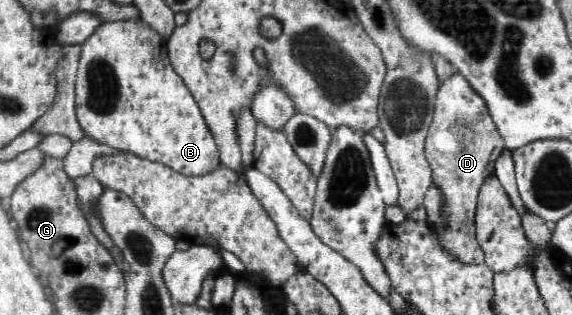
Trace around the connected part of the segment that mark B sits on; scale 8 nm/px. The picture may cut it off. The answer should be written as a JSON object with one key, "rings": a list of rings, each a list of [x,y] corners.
{"rings":[[[107,24],[82,42],[75,83],[75,111],[85,135],[119,151],[165,164],[187,176],[201,176],[221,166],[218,146],[204,113],[170,63],[167,40],[146,24]]]}

